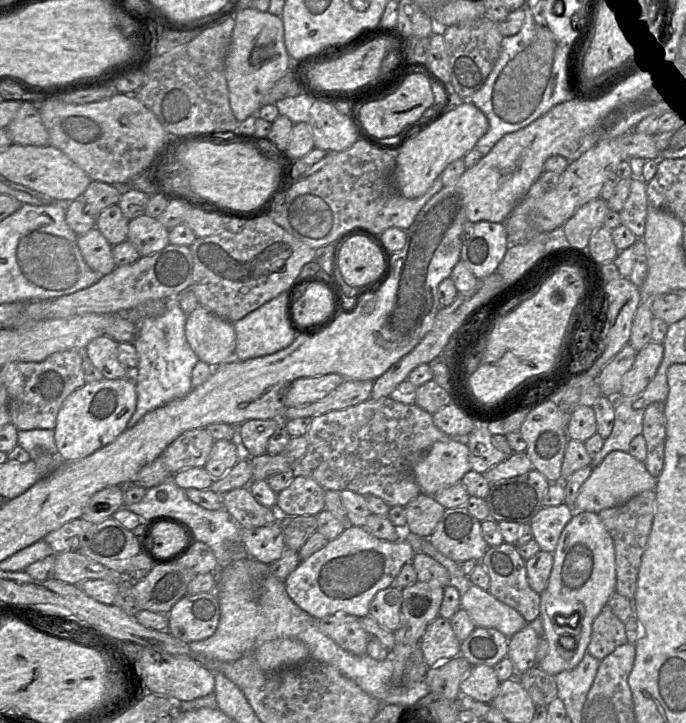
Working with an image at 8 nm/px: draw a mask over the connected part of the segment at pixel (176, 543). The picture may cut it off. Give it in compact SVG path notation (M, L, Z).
M155 523L149 528L149 546L155 557L167 557L180 550L186 538L183 530L171 523Z

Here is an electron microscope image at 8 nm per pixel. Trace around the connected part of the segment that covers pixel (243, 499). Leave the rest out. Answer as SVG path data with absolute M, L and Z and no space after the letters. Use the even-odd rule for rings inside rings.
M248 487L229 491L221 498L224 508L240 527L262 527L279 522L277 510L259 504Z

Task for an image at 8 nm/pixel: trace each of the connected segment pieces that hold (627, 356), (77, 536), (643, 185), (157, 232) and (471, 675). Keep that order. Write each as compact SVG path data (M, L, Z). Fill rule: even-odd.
M628 343L623 349L601 370L597 383L602 395L616 398L621 397L622 377L635 362L637 351Z
M82 518L74 519L48 533L43 540L52 548L54 554L76 552L92 525L94 524Z
M633 177L628 199L619 213L622 224L637 238L643 238L648 207L647 183L641 178Z
M144 214L129 221L127 239L144 257L169 245L169 229L158 219Z
M476 665L470 668L461 682L460 693L476 701L490 704L500 683L493 667Z

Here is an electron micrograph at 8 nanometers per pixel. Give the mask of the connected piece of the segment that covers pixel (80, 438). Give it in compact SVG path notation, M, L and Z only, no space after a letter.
M130 378L85 383L62 403L54 430L57 452L65 461L85 458L112 443L123 431L135 411L135 381Z

